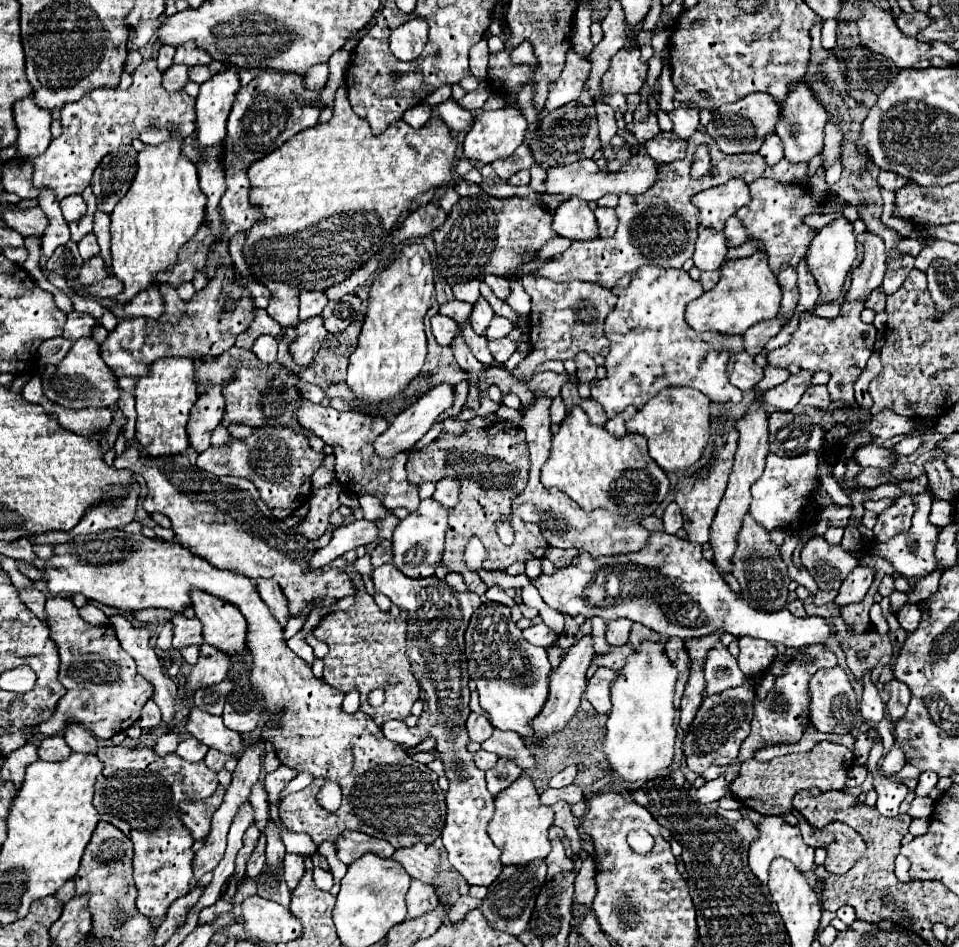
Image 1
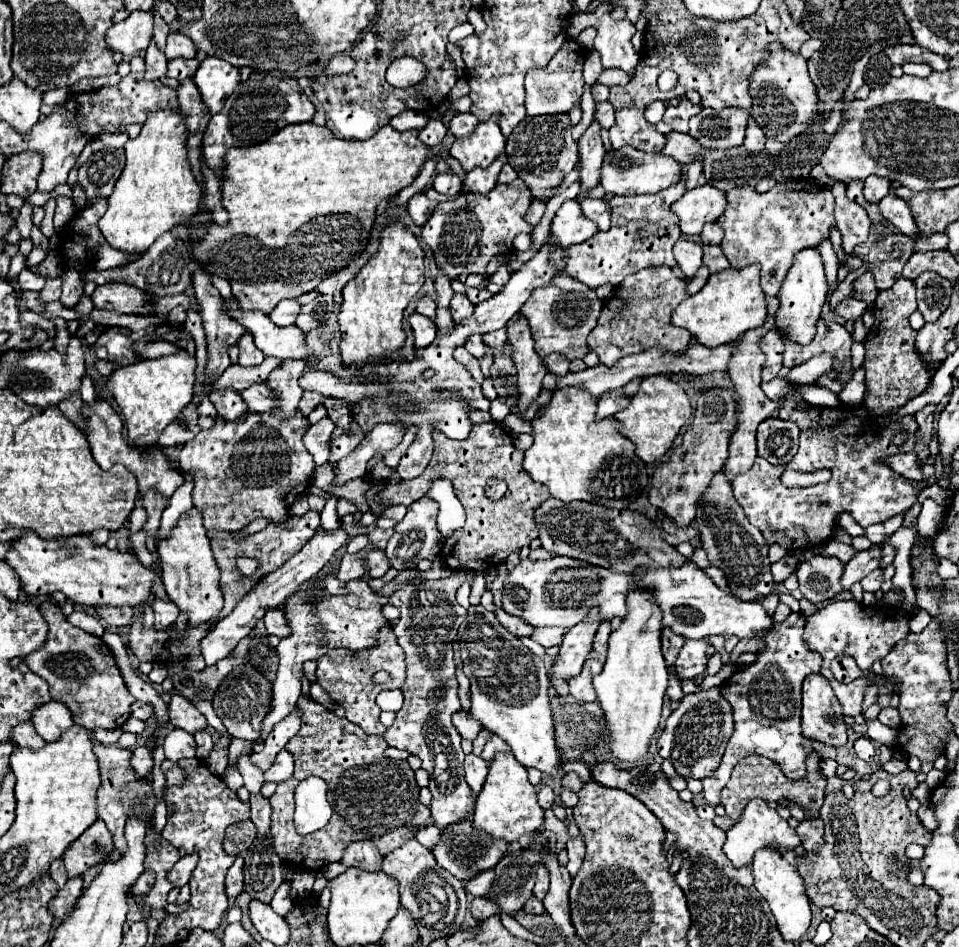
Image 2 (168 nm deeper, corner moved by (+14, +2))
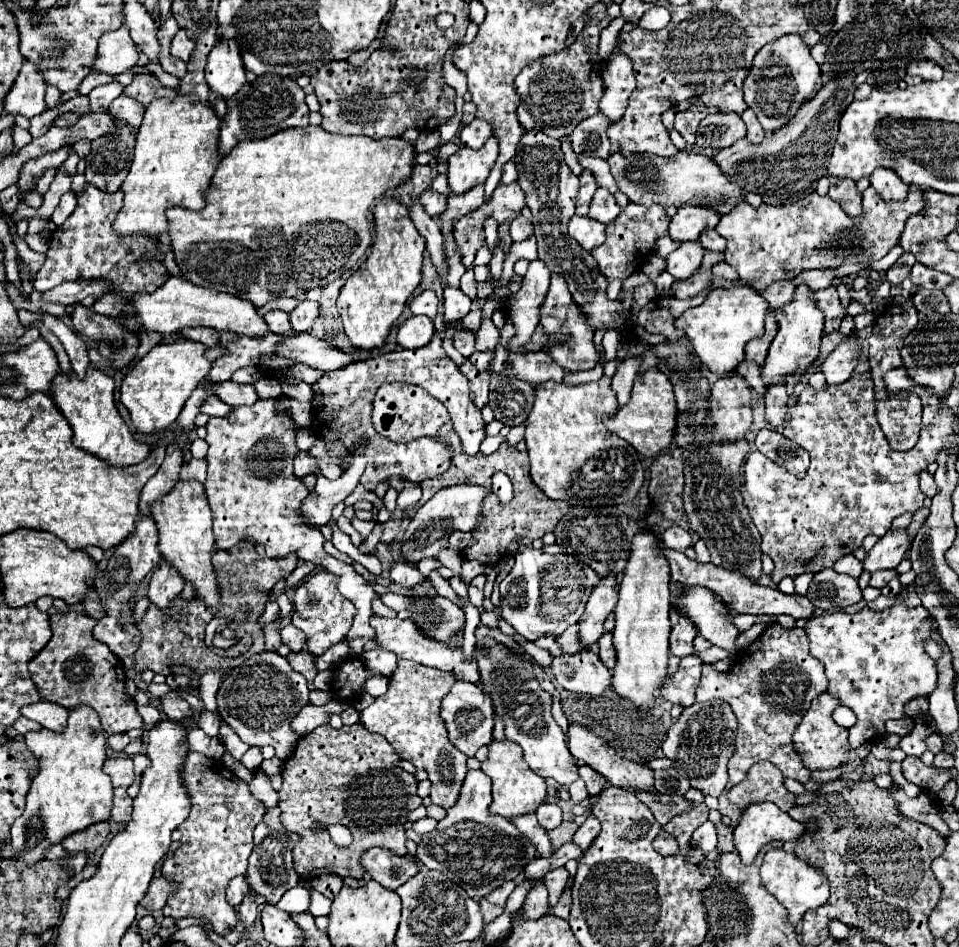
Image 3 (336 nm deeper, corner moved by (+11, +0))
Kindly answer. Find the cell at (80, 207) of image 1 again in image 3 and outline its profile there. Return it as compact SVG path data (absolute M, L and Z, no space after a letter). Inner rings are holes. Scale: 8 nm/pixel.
M65 193L63 197L61 197L61 201L59 201L59 205L57 205L57 209L55 209L55 213L51 215L51 221L59 227L73 211L75 211L75 207L77 207L77 195L75 193Z

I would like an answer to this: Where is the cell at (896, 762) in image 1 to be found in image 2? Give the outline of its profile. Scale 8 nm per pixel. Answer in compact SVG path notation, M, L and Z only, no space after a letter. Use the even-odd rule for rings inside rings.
M894 707L882 709L880 715L878 715L878 719L880 719L884 725L888 725L888 727L898 727L898 725L900 725L900 717L898 717L898 711L896 711Z

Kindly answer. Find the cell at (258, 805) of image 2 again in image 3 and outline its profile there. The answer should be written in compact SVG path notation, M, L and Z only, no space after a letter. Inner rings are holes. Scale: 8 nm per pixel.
M261 767L255 771L253 779L249 781L249 789L257 799L261 799L265 803L267 809L277 805L277 791L271 787L269 777L265 775L265 771L261 771Z

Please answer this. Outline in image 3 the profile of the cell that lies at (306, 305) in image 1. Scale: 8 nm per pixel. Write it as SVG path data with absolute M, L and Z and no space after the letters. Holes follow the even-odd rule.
M269 311L265 317L265 323L269 325L269 331L271 333L277 333L277 335L283 335L291 329L291 323L289 323L289 315L285 311Z

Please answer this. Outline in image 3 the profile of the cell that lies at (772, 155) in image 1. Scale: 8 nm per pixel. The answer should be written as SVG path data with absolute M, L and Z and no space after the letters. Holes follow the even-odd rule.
M749 109L749 111L743 111L741 113L741 119L745 121L745 125L747 125L747 139L751 141L751 143L761 143L761 139L765 137L763 135L763 129L759 127L759 121L757 121L757 117L755 117L755 113Z

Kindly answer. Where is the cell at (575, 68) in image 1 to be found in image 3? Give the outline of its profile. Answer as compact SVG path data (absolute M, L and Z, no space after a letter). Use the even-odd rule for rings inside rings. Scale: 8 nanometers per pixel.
M597 3L591 7L591 25L583 29L583 33L577 37L573 47L563 49L555 55L543 57L539 61L529 63L515 79L515 93L519 95L519 107L517 107L517 119L523 127L523 131L543 131L549 137L563 139L577 127L583 119L593 117L599 113L599 99L605 91L603 79L599 75L601 59L597 55L597 45L601 31L613 21L607 15L607 5Z

